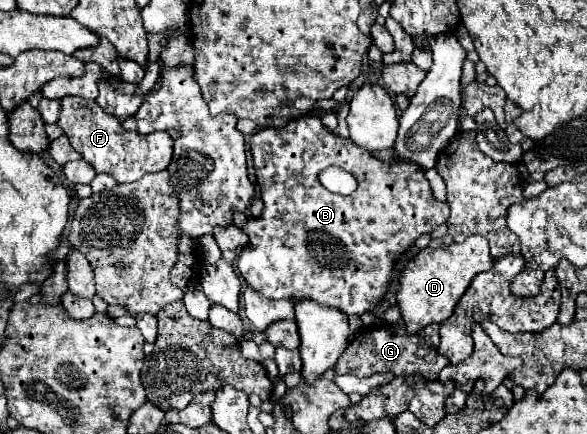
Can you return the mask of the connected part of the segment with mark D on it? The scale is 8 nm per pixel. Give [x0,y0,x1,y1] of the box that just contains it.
[395,235,493,333]

